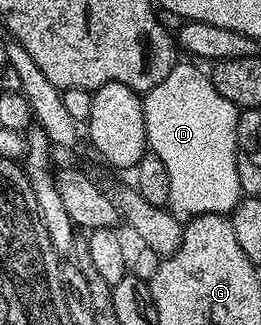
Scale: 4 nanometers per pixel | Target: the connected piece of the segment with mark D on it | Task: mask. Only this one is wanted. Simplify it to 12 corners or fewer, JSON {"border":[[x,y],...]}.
{"border":[[178,61],[143,98],[168,209],[228,215],[243,197],[239,107]]}

